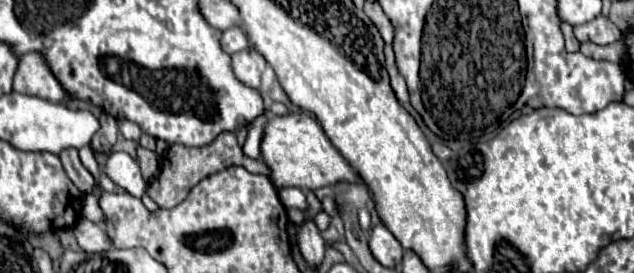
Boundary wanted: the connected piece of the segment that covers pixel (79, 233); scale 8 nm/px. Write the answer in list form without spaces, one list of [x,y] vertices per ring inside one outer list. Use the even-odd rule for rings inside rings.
[[[80,217],[72,227],[72,233],[78,241],[78,245],[86,251],[86,253],[100,253],[100,251],[108,251],[112,249],[110,239],[106,237],[106,233],[92,221],[88,221],[86,217]]]

